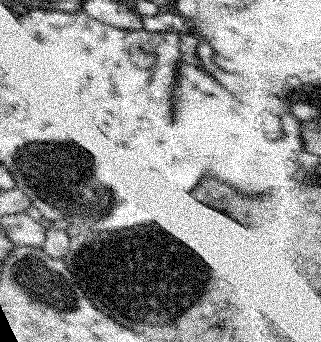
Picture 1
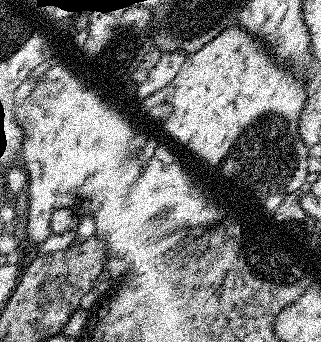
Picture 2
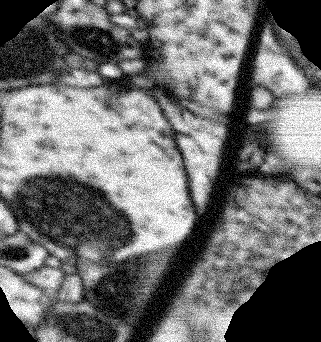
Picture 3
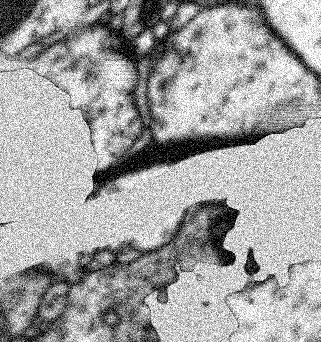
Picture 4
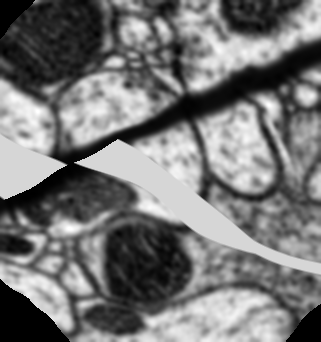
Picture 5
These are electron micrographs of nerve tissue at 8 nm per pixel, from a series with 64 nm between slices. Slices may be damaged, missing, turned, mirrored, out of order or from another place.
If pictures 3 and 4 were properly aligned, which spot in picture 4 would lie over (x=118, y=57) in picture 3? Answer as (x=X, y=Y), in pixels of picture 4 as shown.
(x=145, y=23)

